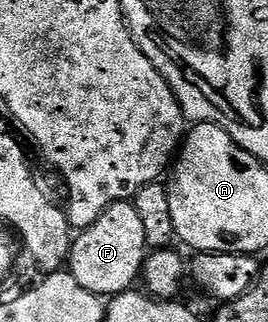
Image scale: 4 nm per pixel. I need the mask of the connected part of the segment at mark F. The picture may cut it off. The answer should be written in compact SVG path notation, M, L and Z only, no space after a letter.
M132 201L116 202L107 208L107 212L103 212L103 216L99 216L99 220L95 220L95 224L72 239L67 270L75 276L75 280L79 280L81 287L87 288L87 292L112 296L134 289L141 277L146 257L143 220L139 220L139 212L135 212Z

